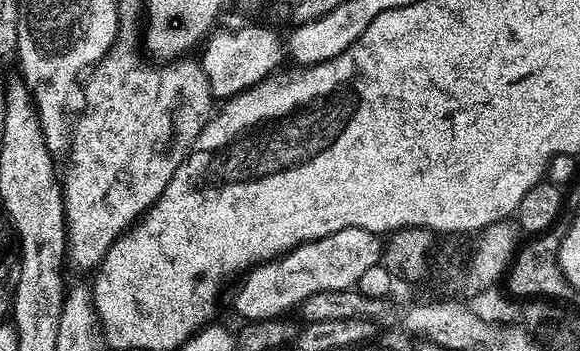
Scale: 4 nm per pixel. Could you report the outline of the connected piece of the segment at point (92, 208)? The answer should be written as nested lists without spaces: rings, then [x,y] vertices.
[[[125,33],[115,38],[111,49],[86,74],[83,114],[73,121],[69,133],[71,166],[61,177],[63,216],[67,219],[66,260],[88,271],[98,269],[119,234],[163,193],[173,171],[187,156],[188,149],[213,112],[209,79],[198,60],[179,59],[175,61],[176,65],[150,65],[139,54],[134,35]]]

